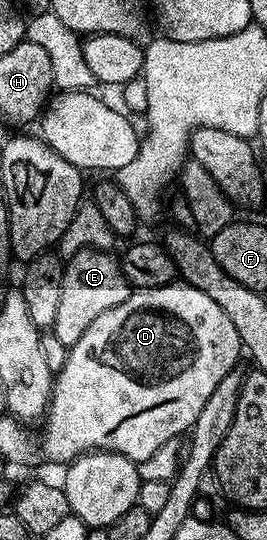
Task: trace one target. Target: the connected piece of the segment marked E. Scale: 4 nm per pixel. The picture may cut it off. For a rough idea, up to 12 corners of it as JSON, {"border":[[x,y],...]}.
{"border":[[109,250],[68,257],[52,332],[66,350],[127,302],[131,286]]}

